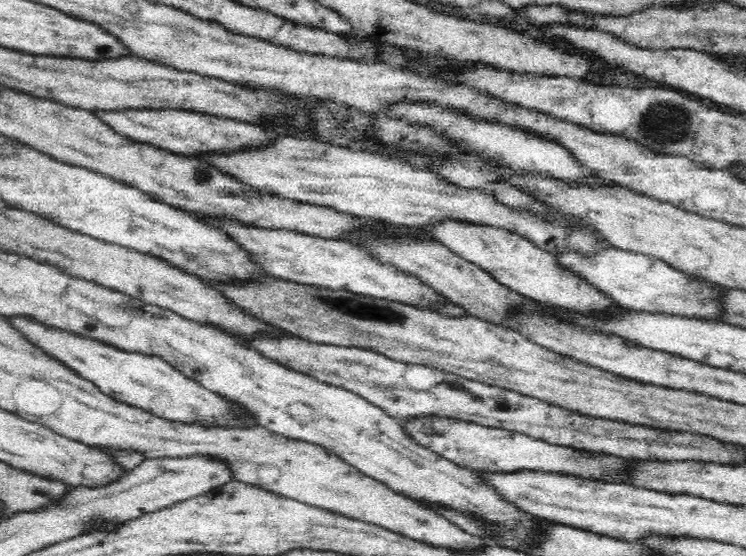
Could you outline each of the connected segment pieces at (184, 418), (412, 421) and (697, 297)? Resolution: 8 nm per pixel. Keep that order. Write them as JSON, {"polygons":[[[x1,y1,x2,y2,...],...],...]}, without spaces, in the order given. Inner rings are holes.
{"polygons":[[[12,317,8,320,11,320,19,332,25,334,26,338,40,346,48,355,53,355,71,370,90,380,104,394,126,404,147,410,170,421,205,427,258,427,258,417,246,407,199,386,194,380,184,377,184,374,160,358,126,353,112,346,102,345,94,339,83,338,78,334,66,333,59,329,50,329,23,317]],[[436,415,429,417,408,417,405,420,401,420,400,423,407,436,419,446,430,450,431,453,446,459,446,461,479,473,516,474,527,470,530,473,568,474,571,477,583,478,584,480,607,482,608,484,632,485,632,481,629,481,629,479,633,477,634,470,637,469,637,462,635,462,634,459,621,458,593,451,582,451,581,449,576,449,570,446,552,445,548,442,544,442,543,440,532,438,527,434,512,432,511,430,499,429,491,426,482,426,475,422]],[[612,246,598,256,590,258,576,253,554,255,560,259,562,265,578,271,582,277,594,283,602,293,610,295,614,301,628,310,721,324,727,324,729,320,726,318,723,286,676,270,663,260]]]}

